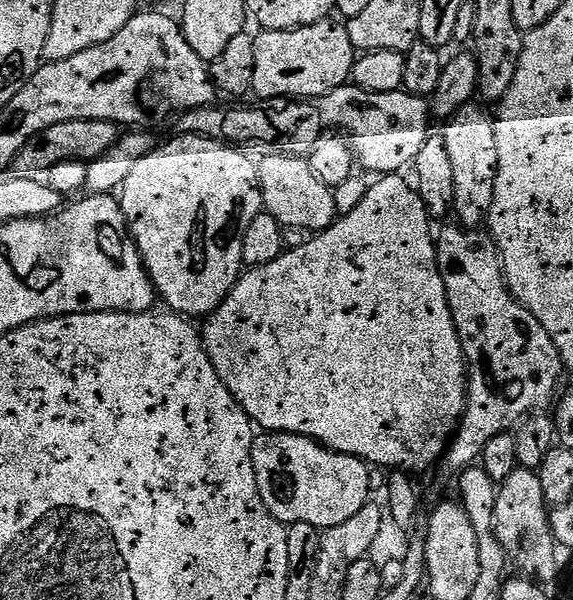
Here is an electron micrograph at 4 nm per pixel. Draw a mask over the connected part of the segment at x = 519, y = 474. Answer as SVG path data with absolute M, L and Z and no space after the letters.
M518 467L507 475L499 483L497 498L495 499L495 523L493 524L493 534L499 539L499 543L505 549L510 558L517 560L517 565L526 578L536 579L538 582L546 583L557 573L557 561L553 558L555 542L552 533L549 531L549 511L550 506L546 505L543 499L543 486L539 484L539 475L532 469Z

